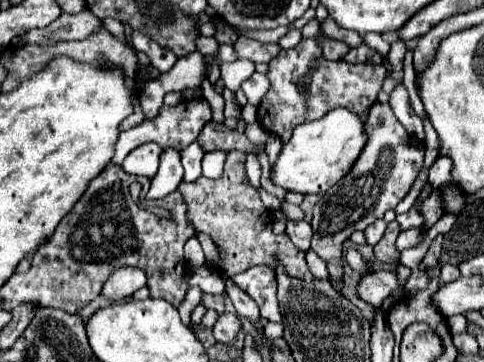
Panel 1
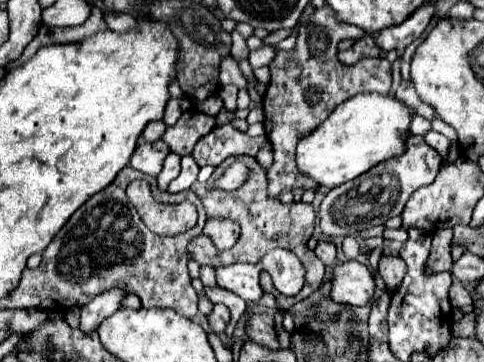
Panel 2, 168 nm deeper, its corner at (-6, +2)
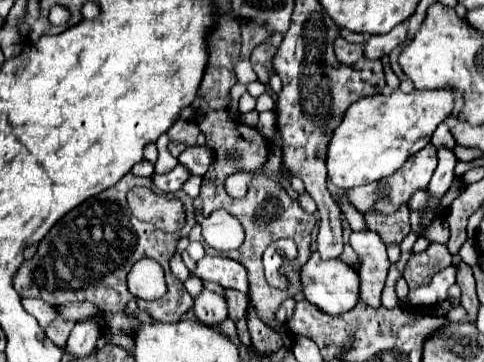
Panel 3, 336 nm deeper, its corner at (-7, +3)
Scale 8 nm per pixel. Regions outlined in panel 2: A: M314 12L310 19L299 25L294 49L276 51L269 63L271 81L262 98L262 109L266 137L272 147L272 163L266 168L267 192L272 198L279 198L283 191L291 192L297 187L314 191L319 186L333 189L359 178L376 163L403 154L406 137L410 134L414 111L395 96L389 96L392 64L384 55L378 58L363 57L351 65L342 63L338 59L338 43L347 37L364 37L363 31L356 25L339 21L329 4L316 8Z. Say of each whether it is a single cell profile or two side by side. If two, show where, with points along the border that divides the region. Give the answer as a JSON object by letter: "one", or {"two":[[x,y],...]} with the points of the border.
{"A":{"two":[[388,94],[375,91],[354,94],[298,139],[295,166],[318,186]]}}

